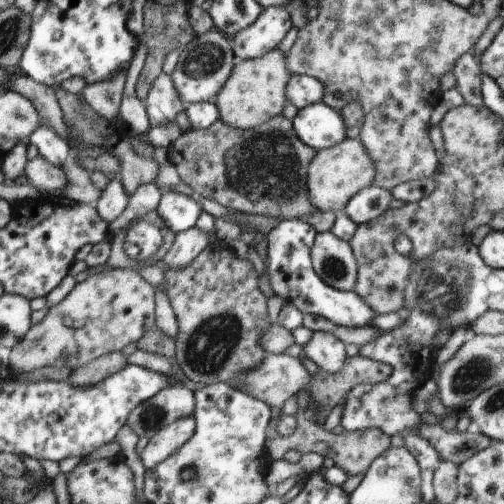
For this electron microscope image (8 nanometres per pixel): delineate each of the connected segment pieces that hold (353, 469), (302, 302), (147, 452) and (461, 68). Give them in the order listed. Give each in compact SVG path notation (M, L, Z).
M298 390L298 412L296 412L296 432L288 438L280 436L270 442L266 442L266 452L272 461L282 459L288 450L298 450L302 453L318 452L323 457L332 458L338 468L344 468L344 472L354 476L360 474L380 456L390 448L390 436L382 432L380 428L368 428L368 430L354 430L354 432L344 431L341 434L328 432L323 426L317 425L308 415L308 409L312 402L311 392Z
M281 220L267 234L266 272L274 295L285 303L294 304L303 314L315 314L330 322L348 328L373 326L376 314L354 291L338 290L330 286L314 272L311 249L316 238L316 229L306 220Z
M193 414L180 418L159 430L151 439L142 452L140 452L140 460L144 464L145 470L156 468L162 460L166 460L168 456L174 454L180 446L184 446L195 431L195 420Z
M472 51L462 54L456 64L453 73L456 76L456 86L465 102L474 105L483 105L482 71Z

